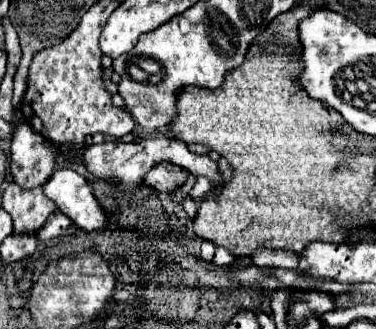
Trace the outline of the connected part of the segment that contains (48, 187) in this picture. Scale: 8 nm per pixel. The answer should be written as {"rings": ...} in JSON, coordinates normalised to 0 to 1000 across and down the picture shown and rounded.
{"rings":[[[186,511],[149,517],[112,565],[122,596],[218,699],[245,705],[277,693],[282,657],[255,614],[239,559]]]}

